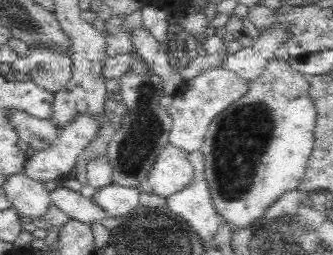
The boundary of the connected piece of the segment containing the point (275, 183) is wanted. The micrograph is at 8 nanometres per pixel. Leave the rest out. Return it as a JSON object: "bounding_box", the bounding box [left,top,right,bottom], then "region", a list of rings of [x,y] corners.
{"bounding_box":[201,57,316,228],"region":[[[276,57],[268,63],[264,73],[250,83],[247,92],[222,110],[209,125],[203,137],[201,153],[205,160],[205,178],[209,185],[214,209],[230,227],[245,228],[258,218],[283,193],[293,190],[303,180],[314,147],[316,108],[309,96],[309,78],[288,62]]]}

